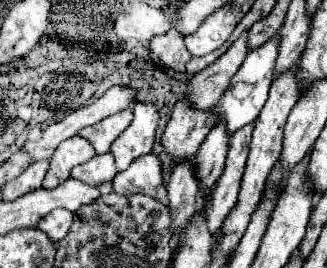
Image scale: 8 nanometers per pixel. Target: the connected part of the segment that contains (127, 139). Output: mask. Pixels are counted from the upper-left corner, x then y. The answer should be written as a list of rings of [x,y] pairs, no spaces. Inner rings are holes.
[[[135,103],[135,117],[131,125],[119,135],[111,145],[111,155],[115,157],[117,171],[123,171],[141,155],[151,153],[155,143],[155,129],[159,123],[159,113],[151,103]]]

